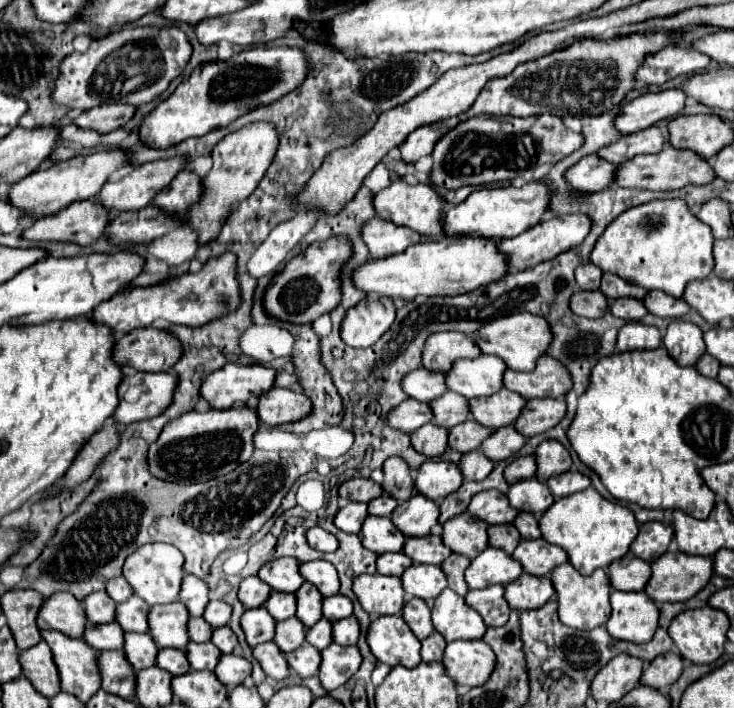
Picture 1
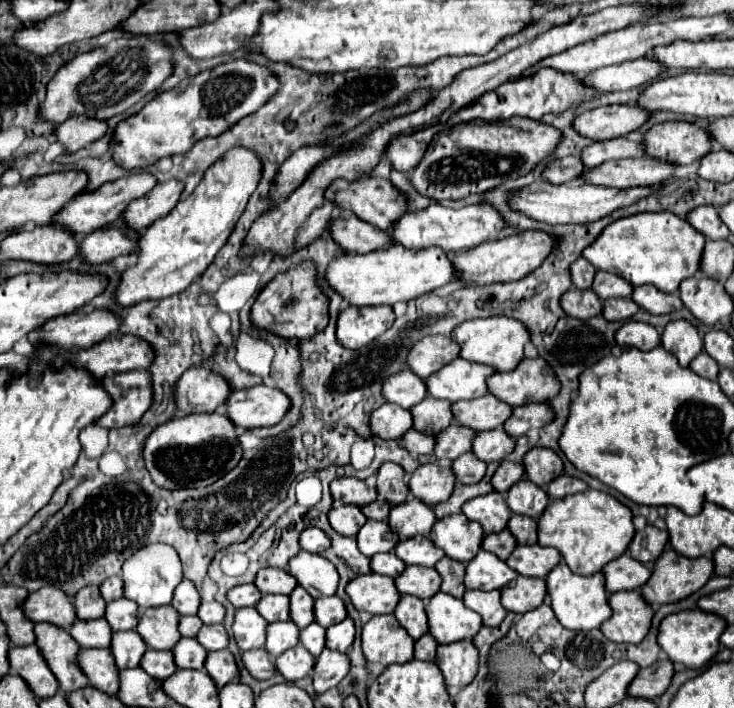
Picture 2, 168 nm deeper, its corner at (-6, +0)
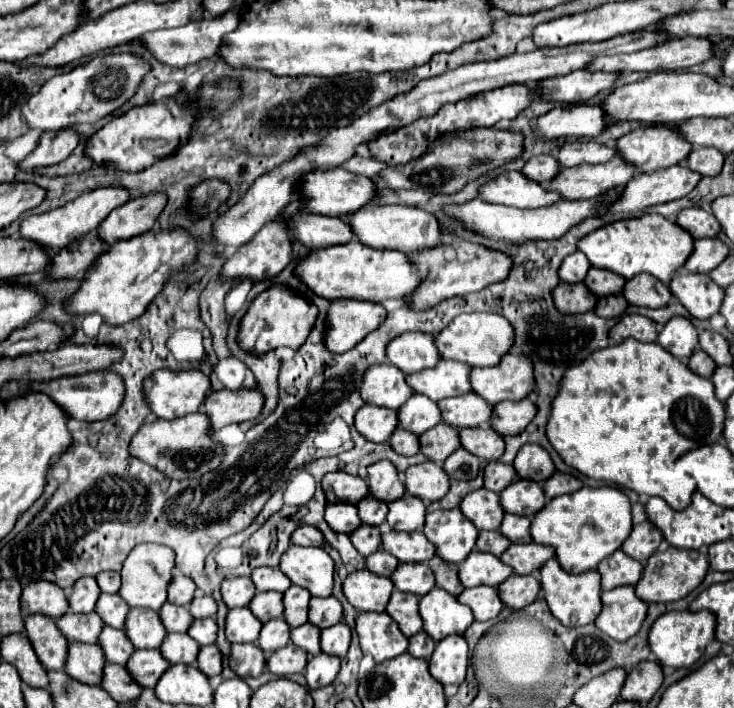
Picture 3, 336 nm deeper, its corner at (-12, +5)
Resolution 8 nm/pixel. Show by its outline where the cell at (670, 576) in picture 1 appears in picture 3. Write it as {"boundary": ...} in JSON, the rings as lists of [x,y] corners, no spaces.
{"boundary":[[[668,546],[666,550],[654,552],[642,572],[640,582],[636,584],[636,596],[644,600],[646,604],[650,602],[674,602],[680,598],[686,598],[694,588],[700,586],[708,572],[708,550],[676,550]]]}

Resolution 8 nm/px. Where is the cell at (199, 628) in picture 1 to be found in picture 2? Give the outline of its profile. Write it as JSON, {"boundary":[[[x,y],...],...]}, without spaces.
{"boundary":[[[182,617],[180,619],[180,623],[178,623],[178,629],[180,629],[180,633],[184,635],[184,637],[196,637],[198,635],[198,631],[202,629],[202,619],[198,619],[198,617]]]}

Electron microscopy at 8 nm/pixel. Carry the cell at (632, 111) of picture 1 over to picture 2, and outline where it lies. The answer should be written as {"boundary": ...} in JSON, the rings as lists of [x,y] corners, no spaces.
{"boundary":[[[608,105],[598,107],[592,111],[582,111],[574,127],[592,139],[612,139],[612,137],[624,137],[638,127],[642,127],[654,113],[646,111],[640,105]]]}

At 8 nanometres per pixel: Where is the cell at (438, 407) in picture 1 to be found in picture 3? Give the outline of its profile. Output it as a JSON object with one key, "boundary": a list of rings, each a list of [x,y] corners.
{"boundary":[[[414,394],[404,402],[404,406],[398,408],[398,428],[402,430],[422,434],[438,422],[440,410],[436,410],[436,404],[430,398],[424,398],[420,394]]]}

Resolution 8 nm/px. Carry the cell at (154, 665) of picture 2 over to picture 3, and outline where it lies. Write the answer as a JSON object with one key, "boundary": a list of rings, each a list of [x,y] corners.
{"boundary":[[[136,650],[126,662],[130,678],[142,688],[154,688],[160,680],[160,674],[164,674],[168,666],[170,664],[160,658],[160,650]]]}

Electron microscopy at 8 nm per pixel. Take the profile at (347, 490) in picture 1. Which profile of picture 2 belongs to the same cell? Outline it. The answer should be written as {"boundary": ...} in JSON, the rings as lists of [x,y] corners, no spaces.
{"boundary":[[[340,477],[332,483],[332,495],[336,501],[342,503],[354,503],[358,507],[376,501],[378,491],[374,487],[368,487],[364,481],[356,477]]]}

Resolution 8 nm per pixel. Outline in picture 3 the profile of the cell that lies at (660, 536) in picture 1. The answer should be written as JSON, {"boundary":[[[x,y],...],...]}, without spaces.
{"boundary":[[[642,522],[632,528],[628,540],[624,540],[622,544],[622,552],[644,564],[658,550],[660,542],[660,530],[656,530],[656,526],[652,526],[650,522]]]}

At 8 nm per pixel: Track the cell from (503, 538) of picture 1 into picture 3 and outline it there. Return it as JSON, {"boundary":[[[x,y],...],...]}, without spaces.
{"boundary":[[[480,532],[476,540],[476,548],[480,552],[490,552],[494,556],[500,556],[508,546],[510,542],[500,532]]]}

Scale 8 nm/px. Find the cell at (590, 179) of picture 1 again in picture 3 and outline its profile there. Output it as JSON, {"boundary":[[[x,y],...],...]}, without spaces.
{"boundary":[[[542,154],[542,156],[534,156],[530,158],[524,168],[522,168],[522,174],[528,178],[528,180],[534,180],[538,182],[540,186],[546,186],[556,174],[558,174],[560,166],[556,166],[556,158],[550,156],[550,154]]]}

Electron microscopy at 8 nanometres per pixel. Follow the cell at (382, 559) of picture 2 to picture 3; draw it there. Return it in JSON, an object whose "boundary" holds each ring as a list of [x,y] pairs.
{"boundary":[[[376,550],[366,558],[366,568],[378,576],[390,576],[392,570],[396,570],[396,566],[398,566],[398,560],[384,550]]]}

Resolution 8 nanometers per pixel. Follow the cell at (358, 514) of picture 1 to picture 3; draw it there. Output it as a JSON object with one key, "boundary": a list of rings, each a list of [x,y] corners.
{"boundary":[[[336,502],[326,506],[324,520],[334,532],[344,532],[344,534],[350,534],[360,526],[360,520],[356,518],[356,506],[348,506],[346,502]]]}

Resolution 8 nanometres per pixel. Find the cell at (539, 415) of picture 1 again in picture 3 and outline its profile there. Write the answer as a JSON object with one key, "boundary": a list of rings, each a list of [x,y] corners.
{"boundary":[[[524,398],[520,402],[498,402],[492,410],[490,428],[500,436],[518,434],[520,430],[524,430],[524,426],[528,426],[532,414],[536,414],[536,406],[532,406],[530,398]]]}

